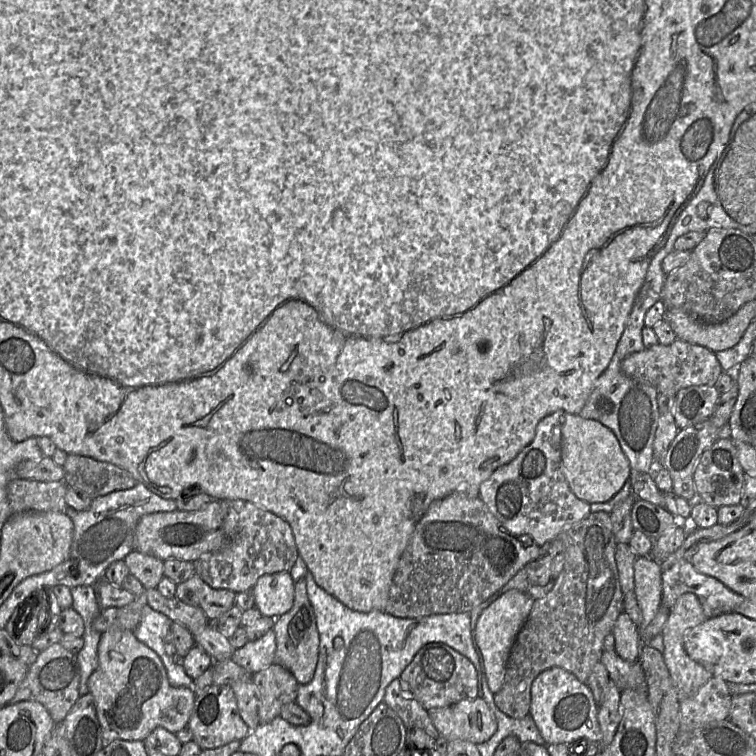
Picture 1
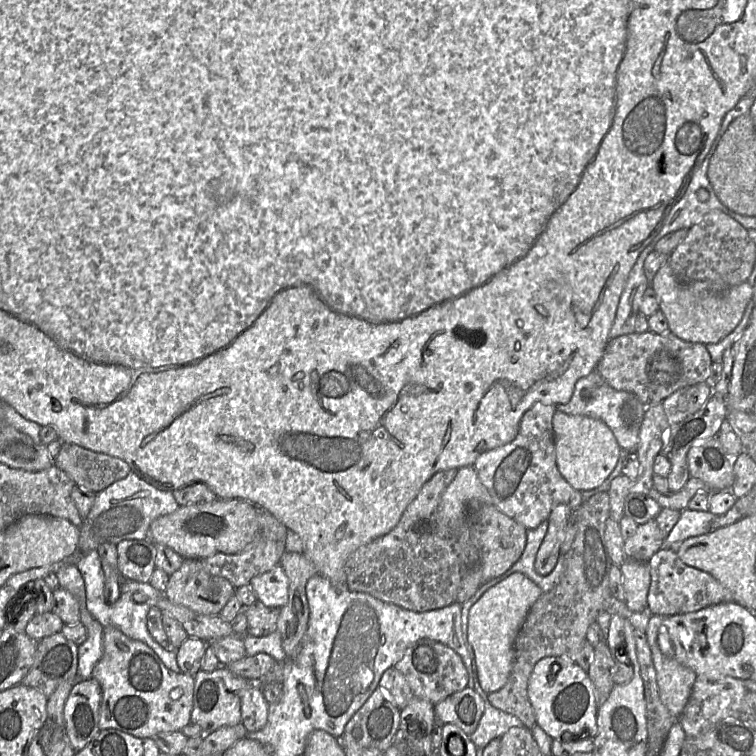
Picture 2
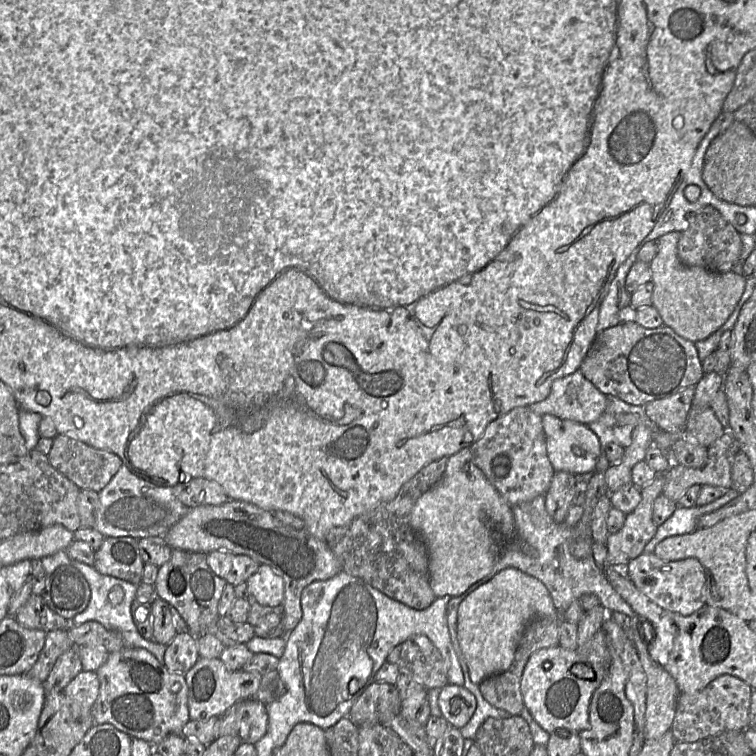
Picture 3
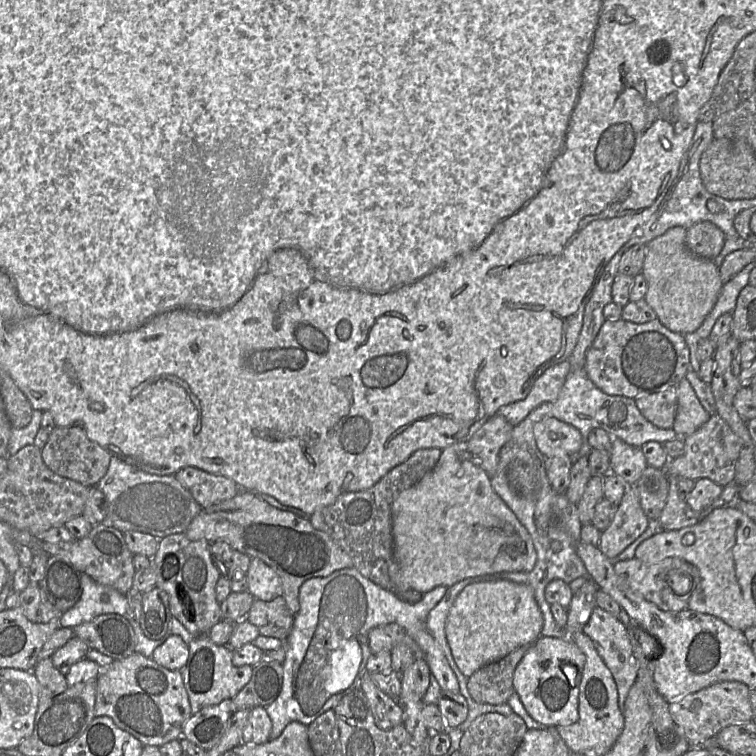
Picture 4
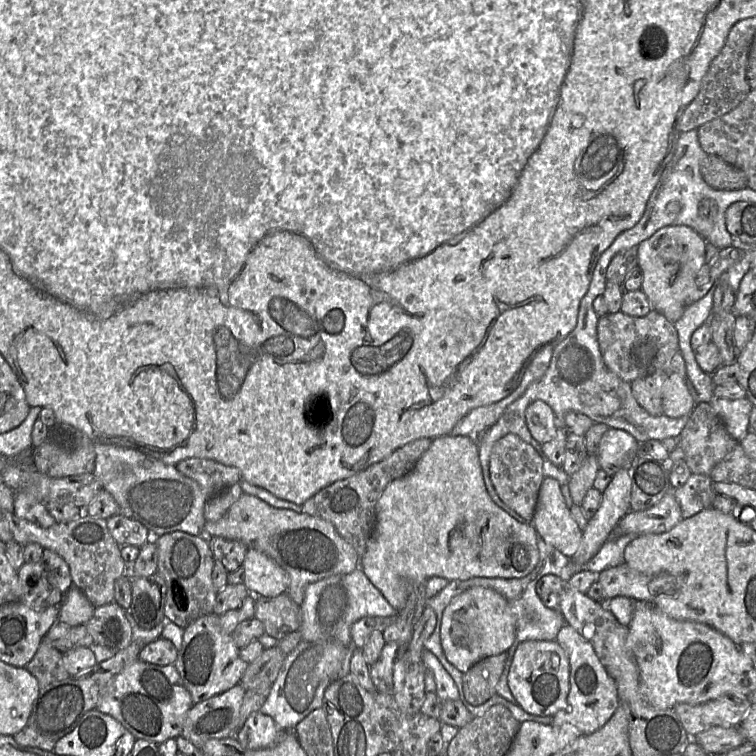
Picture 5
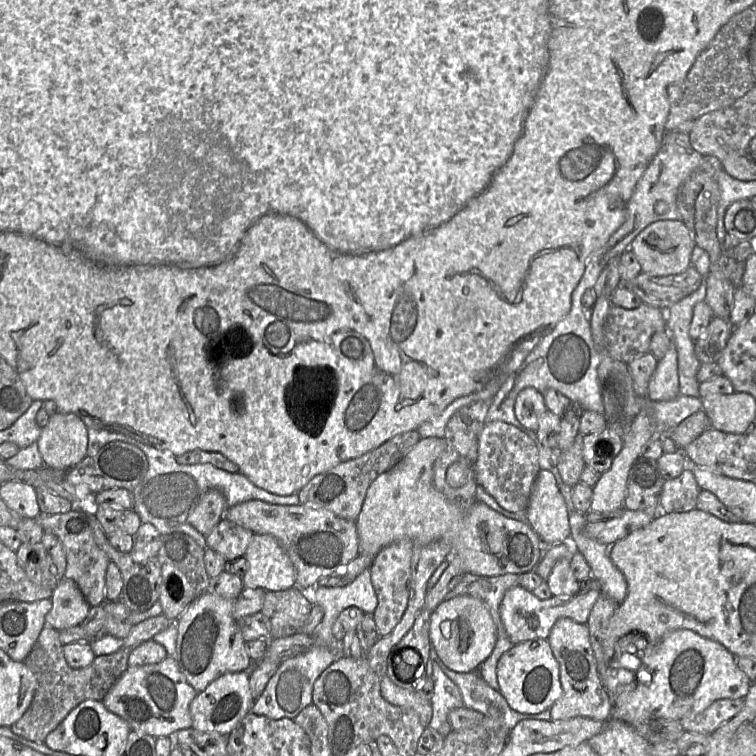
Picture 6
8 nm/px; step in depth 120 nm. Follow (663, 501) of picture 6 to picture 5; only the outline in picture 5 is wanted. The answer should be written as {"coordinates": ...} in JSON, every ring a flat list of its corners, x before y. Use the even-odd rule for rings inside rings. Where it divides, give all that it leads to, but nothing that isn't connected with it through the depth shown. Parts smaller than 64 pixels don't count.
{"coordinates":[[692,473,684,485,674,489,683,518,689,518,710,508,716,495,711,478,701,474]]}

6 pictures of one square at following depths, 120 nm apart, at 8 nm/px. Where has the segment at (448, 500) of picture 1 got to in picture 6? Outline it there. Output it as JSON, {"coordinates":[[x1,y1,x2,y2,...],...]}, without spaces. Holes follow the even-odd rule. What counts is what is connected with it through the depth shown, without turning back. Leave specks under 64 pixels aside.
{"coordinates":[[416,430,398,434,376,449,314,476,297,492,300,504,324,508,340,518,356,522,371,483,401,461,420,440]]}

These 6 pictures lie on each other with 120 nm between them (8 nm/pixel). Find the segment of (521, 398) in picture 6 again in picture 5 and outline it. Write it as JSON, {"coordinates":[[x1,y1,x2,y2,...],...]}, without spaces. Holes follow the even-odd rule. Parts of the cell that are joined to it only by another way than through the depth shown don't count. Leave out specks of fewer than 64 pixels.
{"coordinates":[[535,400,525,410,527,427,539,444,550,441,557,432,556,418,551,407,542,400]]}

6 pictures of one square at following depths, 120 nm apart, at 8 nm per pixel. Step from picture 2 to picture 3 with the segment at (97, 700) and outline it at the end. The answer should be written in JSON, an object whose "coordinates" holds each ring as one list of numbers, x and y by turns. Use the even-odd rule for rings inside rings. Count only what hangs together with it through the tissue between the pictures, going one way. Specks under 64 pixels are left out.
{"coordinates":[[81,671,64,689,75,719,92,712,99,694,99,679,96,672]]}

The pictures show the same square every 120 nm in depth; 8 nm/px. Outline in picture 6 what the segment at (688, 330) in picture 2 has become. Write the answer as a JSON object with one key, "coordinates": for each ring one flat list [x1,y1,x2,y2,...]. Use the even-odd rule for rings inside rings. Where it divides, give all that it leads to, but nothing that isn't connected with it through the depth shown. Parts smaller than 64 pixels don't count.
{"coordinates":[[658,220,644,228,631,242,630,250,636,255,642,272,656,277,680,274,691,266,695,247,689,230,679,220]]}

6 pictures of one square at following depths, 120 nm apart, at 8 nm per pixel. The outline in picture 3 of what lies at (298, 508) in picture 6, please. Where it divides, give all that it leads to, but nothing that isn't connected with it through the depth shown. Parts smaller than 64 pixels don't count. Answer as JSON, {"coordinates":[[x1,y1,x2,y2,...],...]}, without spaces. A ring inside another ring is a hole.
{"coordinates":[[228,500,219,505,190,508,164,536,172,549,189,552,210,553,223,550,247,555,259,564,270,566,284,581,284,627,286,635,300,622,303,612,301,594,303,589,317,580,327,580,342,571,341,564,326,541,319,540,306,530,284,525,273,514,257,505]]}

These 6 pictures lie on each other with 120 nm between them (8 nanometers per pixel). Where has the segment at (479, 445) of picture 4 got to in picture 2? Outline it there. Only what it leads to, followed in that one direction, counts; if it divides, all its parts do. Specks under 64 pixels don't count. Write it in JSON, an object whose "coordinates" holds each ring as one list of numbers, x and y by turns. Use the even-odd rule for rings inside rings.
{"coordinates":[[535,403,520,422,517,436,510,443,480,455,474,468,492,498,492,504,526,530,548,521,551,511,565,504,574,511,584,503,583,495,561,475,556,463,552,419,555,405]]}

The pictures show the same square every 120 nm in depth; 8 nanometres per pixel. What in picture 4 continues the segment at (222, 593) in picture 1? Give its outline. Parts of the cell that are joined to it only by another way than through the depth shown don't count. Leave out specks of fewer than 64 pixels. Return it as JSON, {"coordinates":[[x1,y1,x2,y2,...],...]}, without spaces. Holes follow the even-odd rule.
{"coordinates":[[185,533,171,534,159,541,157,553,152,560,156,571,156,586,167,593,172,615,192,635,208,635,211,628,222,620,221,608,215,592,221,573,212,558,211,543,205,540,189,540]]}

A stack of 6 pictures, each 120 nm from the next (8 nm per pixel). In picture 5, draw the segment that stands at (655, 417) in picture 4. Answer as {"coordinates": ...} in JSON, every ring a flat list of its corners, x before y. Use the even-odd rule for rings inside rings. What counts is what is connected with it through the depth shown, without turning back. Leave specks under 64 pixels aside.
{"coordinates":[[658,370,630,383,633,396,638,404,653,416,663,414,663,385,667,377,666,371]]}

